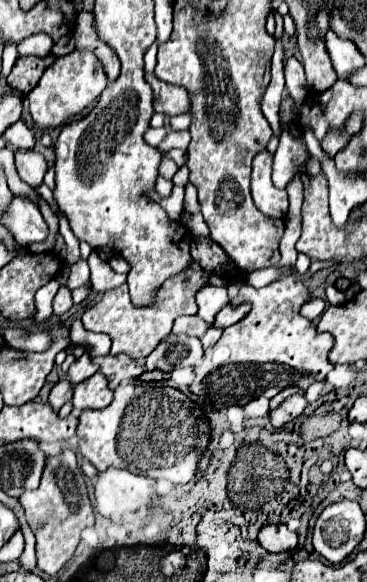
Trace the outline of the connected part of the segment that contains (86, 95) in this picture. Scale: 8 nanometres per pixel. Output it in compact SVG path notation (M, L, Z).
M71 51L69 55L63 55L55 59L41 75L41 81L37 87L29 93L29 111L33 121L39 127L63 127L71 121L71 117L79 115L83 109L87 109L105 89L107 75L103 71L103 65L91 51Z

